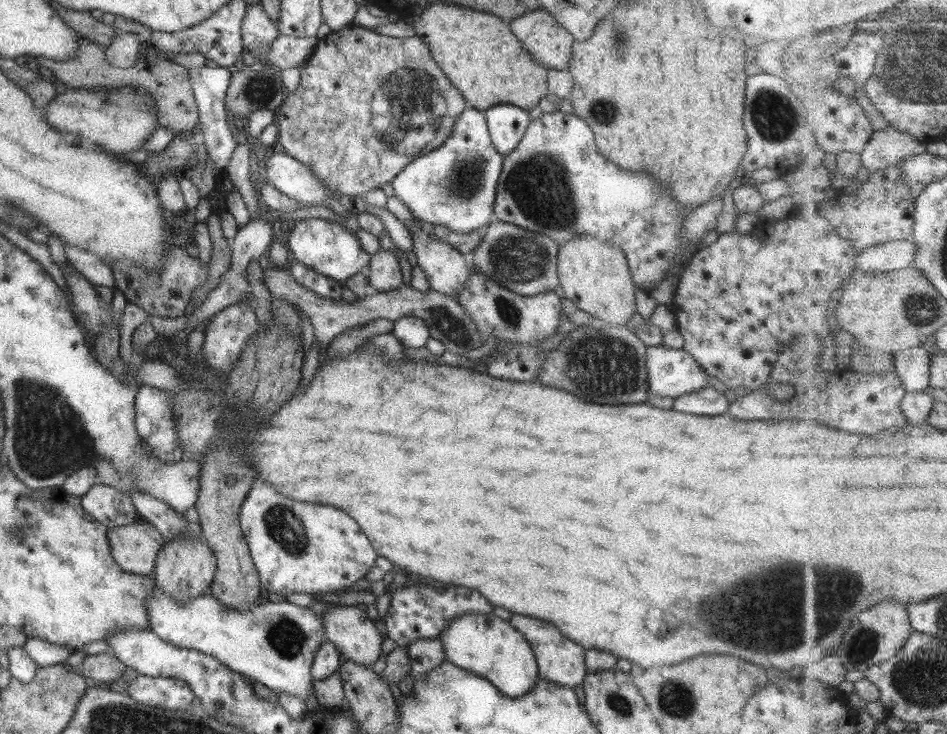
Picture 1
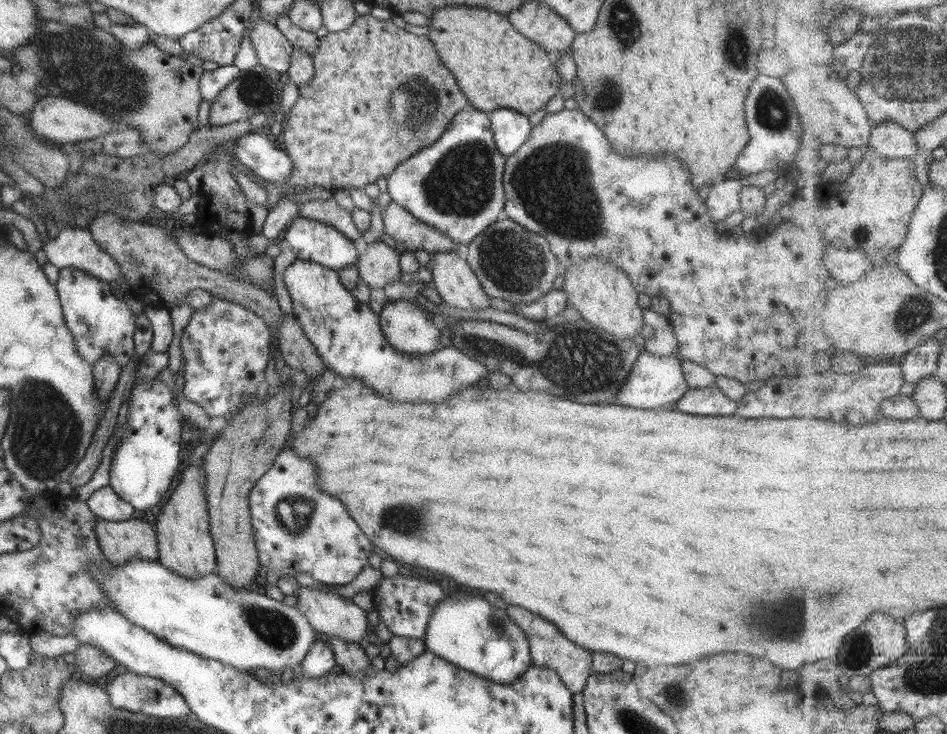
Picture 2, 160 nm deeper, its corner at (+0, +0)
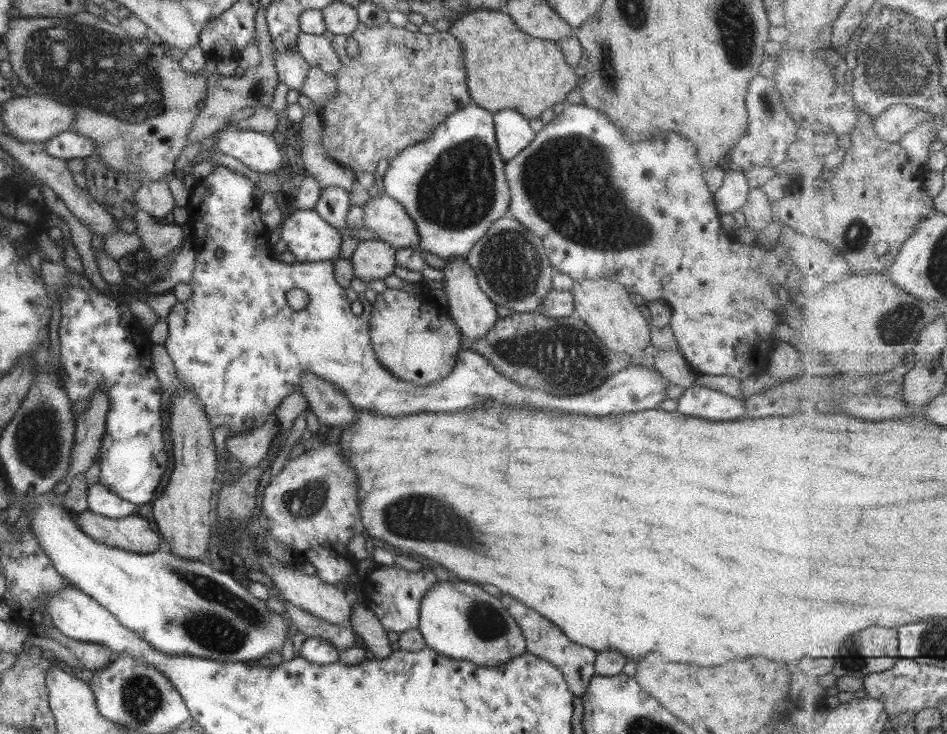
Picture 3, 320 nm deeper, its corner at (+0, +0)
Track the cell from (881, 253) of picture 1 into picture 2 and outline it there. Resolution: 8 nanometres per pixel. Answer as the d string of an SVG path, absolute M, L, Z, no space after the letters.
M827 248L823 256L823 265L831 273L834 284L849 284L859 282L871 270L875 263L869 259L869 254L859 249Z

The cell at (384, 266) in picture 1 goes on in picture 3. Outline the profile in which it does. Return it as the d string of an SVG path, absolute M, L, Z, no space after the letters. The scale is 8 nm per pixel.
M376 239L358 241L348 260L353 277L368 285L373 280L384 280L393 274L395 251L391 246Z

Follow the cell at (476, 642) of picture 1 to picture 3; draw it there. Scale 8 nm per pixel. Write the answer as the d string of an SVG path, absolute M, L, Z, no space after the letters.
M467 582L433 583L421 597L416 629L433 652L482 667L502 665L526 651L521 629L501 608L499 600Z

